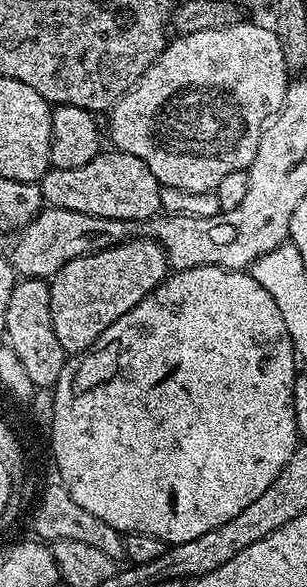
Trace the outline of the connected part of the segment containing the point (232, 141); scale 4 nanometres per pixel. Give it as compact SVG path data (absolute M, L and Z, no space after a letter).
M240 22L238 24L226 24L223 28L197 30L196 32L176 35L168 43L166 50L156 58L155 64L149 66L147 73L115 103L114 108L110 109L111 140L113 142L111 144L122 152L128 152L143 159L146 166L149 166L154 177L159 180L164 188L180 188L186 192L214 192L217 182L221 182L221 178L225 178L234 172L250 169L253 158L257 154L257 146L263 129L283 109L283 97L288 83L289 69L287 63L283 61L281 42L277 38L274 27L267 25L266 28L263 24Z

